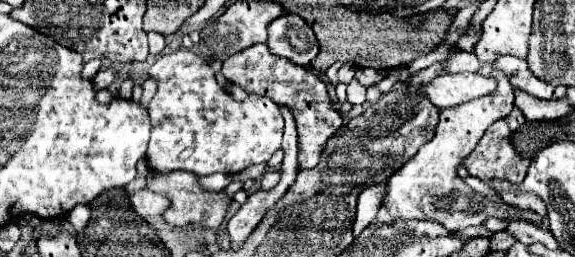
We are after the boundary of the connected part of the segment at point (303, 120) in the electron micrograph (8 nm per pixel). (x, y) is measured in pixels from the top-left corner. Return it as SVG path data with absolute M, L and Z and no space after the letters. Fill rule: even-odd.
M264 43L252 45L244 49L242 53L236 53L228 57L222 65L224 77L242 87L246 93L258 93L264 97L270 97L278 105L284 105L292 111L296 119L296 129L298 129L298 147L300 147L300 167L302 169L312 169L318 165L322 149L326 141L344 125L344 119L340 111L332 105L326 89L326 81L316 77L312 71L306 67L294 65L288 59L274 57Z

